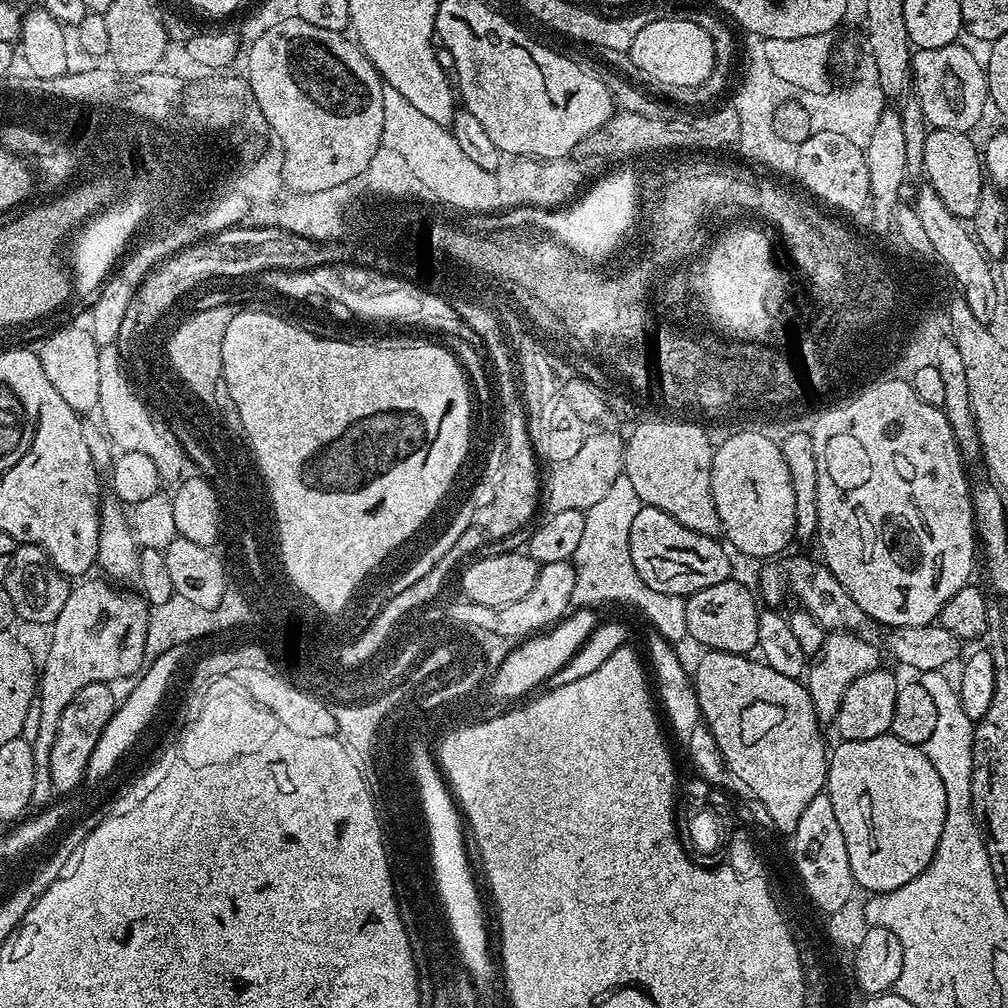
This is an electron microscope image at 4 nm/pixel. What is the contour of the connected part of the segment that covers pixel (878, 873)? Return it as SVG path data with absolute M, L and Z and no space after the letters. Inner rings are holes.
M891 734L865 740L840 740L837 745L830 752L826 793L846 842L855 883L868 894L898 890L918 878L938 850L942 826L946 826L946 790L942 778L938 778L938 770L934 770L923 747L902 742Z

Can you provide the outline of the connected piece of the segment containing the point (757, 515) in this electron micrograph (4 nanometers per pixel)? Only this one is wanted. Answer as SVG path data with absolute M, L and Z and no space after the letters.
M736 432L717 443L712 454L710 486L723 539L742 555L776 558L788 543L793 543L794 486L790 486L790 470L786 470L775 439L760 432Z

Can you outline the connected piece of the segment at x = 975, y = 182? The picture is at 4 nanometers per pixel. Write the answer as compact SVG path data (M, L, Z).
M932 128L925 142L924 176L927 183L948 213L961 222L971 221L986 182L981 149L971 138L967 132Z

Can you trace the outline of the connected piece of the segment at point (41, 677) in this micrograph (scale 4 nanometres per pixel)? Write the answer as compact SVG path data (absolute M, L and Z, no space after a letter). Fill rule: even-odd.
M82 580L77 587L71 587L67 600L58 618L53 624L53 640L50 652L38 674L38 697L36 700L36 730L30 743L34 754L34 766L37 770L46 770L50 766L50 752L57 738L58 726L66 706L76 697L78 690L86 685L105 684L116 678L133 677L137 675L146 660L147 624L150 606L143 595L134 595L114 588L113 583L100 580Z

